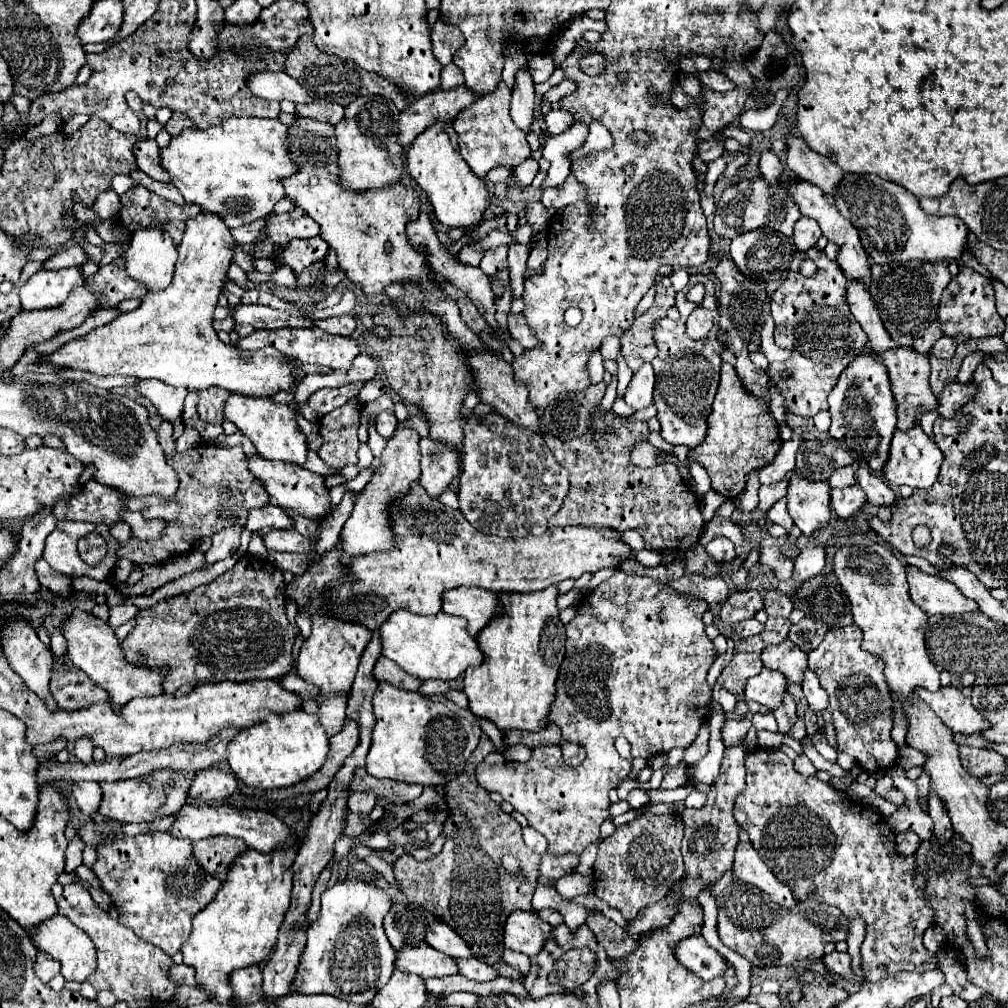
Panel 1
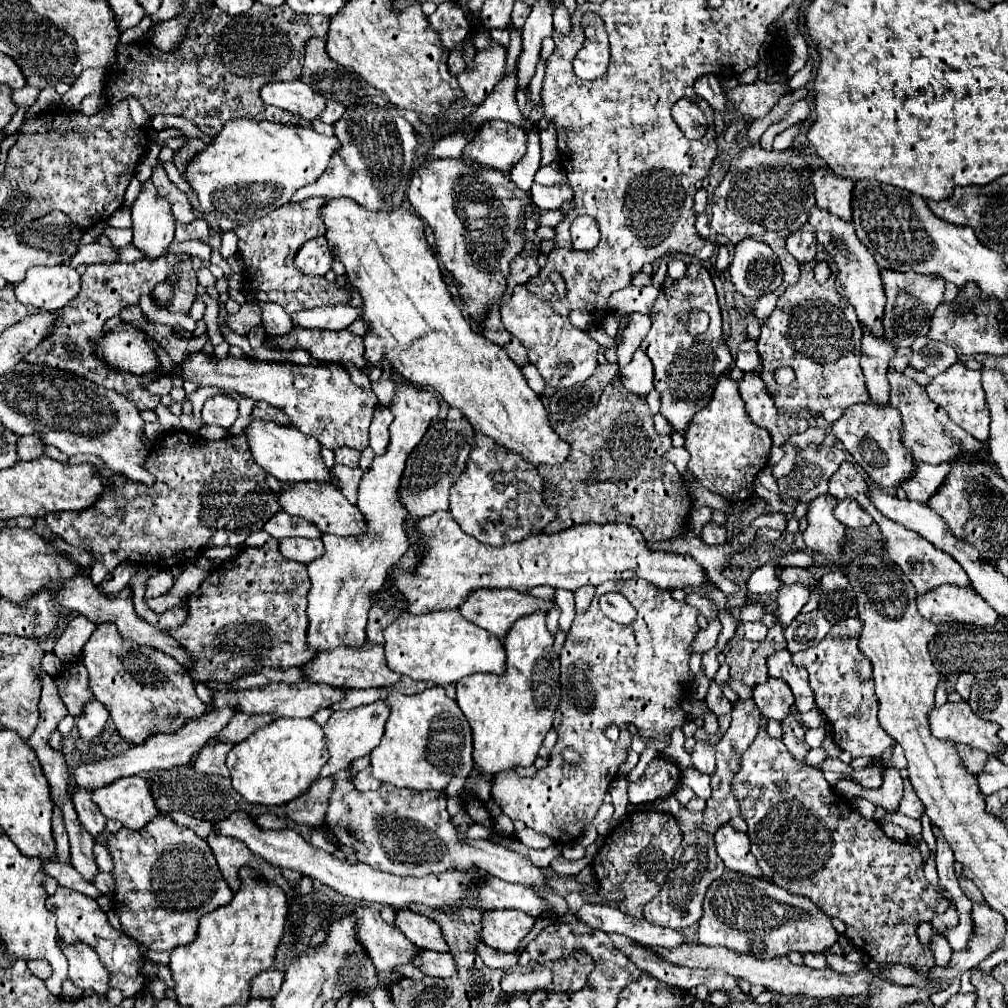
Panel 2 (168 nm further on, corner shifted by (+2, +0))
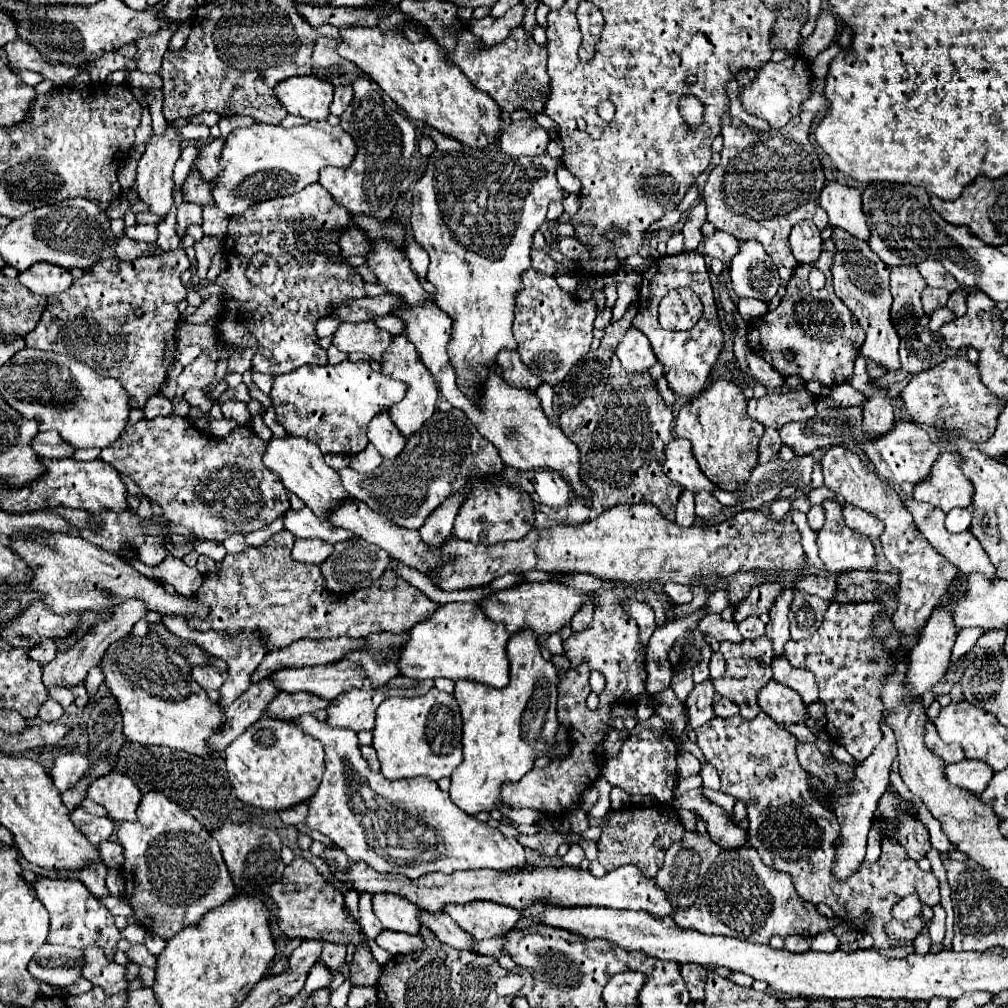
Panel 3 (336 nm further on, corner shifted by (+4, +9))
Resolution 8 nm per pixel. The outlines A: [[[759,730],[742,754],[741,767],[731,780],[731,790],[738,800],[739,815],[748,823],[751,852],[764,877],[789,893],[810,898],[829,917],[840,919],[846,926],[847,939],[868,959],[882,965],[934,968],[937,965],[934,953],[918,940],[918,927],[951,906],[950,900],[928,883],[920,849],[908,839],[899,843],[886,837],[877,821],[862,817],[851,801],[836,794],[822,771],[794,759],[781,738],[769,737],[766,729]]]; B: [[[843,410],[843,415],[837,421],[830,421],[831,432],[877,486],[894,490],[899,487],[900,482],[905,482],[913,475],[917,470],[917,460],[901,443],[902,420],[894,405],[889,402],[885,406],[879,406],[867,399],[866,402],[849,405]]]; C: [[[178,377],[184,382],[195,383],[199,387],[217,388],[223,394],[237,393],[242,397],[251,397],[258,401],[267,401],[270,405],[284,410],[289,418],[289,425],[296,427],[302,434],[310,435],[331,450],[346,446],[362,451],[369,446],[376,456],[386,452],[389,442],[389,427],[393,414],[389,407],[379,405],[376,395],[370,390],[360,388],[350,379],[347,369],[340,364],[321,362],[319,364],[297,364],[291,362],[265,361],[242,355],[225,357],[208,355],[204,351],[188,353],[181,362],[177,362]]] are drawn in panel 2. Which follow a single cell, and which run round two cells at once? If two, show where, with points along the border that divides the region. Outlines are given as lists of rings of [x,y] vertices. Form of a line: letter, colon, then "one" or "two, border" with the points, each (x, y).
A: one
B: one
C: two, border (378, 404), (374, 408), (368, 426), (369, 445)

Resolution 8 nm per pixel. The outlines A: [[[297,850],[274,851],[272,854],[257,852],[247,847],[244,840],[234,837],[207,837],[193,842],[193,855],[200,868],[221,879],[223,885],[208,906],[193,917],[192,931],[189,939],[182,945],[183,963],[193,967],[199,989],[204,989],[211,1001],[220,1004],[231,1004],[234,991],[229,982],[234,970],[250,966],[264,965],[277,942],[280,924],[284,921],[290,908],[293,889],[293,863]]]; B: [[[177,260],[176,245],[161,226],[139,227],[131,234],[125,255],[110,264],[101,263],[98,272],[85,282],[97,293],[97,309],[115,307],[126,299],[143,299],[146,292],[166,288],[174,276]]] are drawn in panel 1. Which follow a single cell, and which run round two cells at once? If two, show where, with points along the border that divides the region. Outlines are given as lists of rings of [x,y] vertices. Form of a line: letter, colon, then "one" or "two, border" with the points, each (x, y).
A: two, border (248, 848), (230, 865), (223, 882)
B: two, border (123, 256), (125, 270), (149, 289)

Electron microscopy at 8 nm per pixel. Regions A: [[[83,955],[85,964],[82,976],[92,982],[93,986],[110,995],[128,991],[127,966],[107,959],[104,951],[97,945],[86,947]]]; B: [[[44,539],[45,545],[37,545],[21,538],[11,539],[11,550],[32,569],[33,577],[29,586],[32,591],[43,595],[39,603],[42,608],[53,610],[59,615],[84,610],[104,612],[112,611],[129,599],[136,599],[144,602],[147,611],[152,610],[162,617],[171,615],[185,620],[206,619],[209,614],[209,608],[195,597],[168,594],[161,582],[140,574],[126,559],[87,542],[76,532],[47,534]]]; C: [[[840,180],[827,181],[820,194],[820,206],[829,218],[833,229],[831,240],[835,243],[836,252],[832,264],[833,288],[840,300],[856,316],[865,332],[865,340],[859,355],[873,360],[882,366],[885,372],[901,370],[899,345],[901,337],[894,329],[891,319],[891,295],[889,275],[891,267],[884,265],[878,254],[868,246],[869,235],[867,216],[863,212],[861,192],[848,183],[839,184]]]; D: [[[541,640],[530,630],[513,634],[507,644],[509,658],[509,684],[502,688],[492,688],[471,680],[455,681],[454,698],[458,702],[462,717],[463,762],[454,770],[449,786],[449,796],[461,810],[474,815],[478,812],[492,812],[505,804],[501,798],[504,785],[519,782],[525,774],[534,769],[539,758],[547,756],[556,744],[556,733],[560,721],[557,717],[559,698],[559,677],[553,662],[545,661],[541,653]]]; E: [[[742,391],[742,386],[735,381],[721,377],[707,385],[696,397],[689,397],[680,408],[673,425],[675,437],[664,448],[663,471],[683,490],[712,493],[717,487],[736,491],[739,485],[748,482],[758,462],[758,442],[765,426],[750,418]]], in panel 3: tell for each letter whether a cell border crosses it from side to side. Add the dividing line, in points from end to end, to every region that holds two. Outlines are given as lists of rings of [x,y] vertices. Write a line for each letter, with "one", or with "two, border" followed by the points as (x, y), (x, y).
A: one
B: one
C: two, border (833, 229), (835, 227), (843, 229), (866, 243)
D: one
E: two, border (675, 437), (679, 436), (689, 441), (691, 452), (699, 469), (716, 486)

